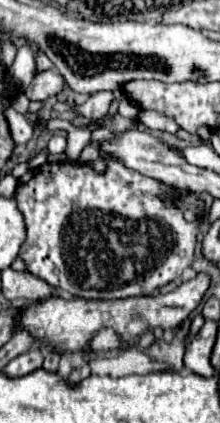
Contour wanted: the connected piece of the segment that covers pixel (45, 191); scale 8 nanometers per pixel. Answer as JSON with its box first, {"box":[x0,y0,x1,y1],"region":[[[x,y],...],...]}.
{"box":[16,158,204,300],"region":[[[104,158],[108,164],[108,172],[106,174],[96,174],[90,166],[82,166],[82,164],[72,164],[72,162],[64,162],[64,164],[44,164],[40,168],[34,168],[30,172],[26,172],[20,180],[18,180],[18,188],[16,188],[16,202],[18,202],[18,210],[24,216],[24,224],[26,224],[26,240],[20,246],[20,258],[26,264],[26,272],[34,274],[36,278],[48,282],[54,288],[60,288],[64,292],[70,292],[74,296],[86,296],[86,300],[124,300],[126,296],[144,296],[154,292],[156,288],[176,280],[182,270],[186,266],[192,264],[194,260],[194,244],[196,244],[196,230],[198,230],[198,220],[194,222],[186,222],[182,212],[186,208],[196,208],[196,212],[202,216],[204,214],[204,204],[198,200],[196,194],[190,196],[182,196],[178,206],[176,204],[166,204],[158,198],[158,194],[162,190],[168,190],[166,184],[154,180],[154,178],[146,178],[126,166],[122,166],[120,162],[112,160],[112,158]]]}

